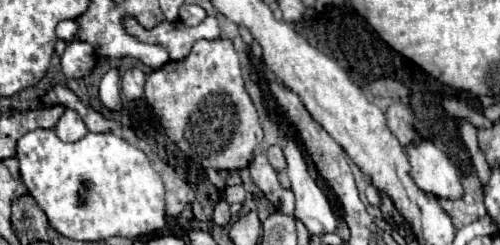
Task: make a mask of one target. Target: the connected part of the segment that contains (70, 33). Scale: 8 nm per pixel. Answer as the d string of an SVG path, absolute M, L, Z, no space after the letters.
M63 20L63 22L57 24L57 38L65 40L69 44L77 36L77 30L79 30L79 22L77 20Z

